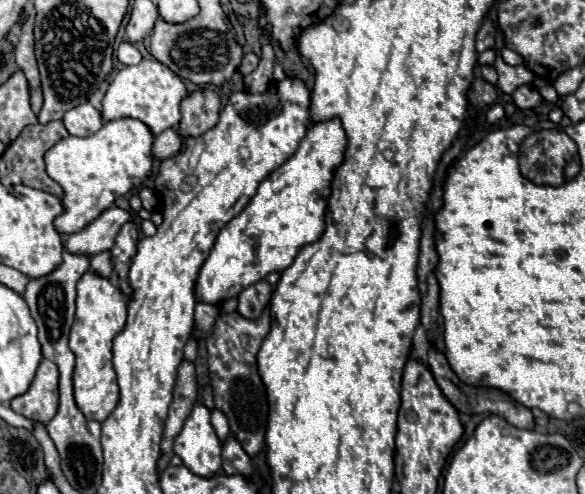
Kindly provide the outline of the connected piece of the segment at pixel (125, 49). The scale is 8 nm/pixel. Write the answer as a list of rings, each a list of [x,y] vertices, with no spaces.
[[[128,41],[120,43],[116,55],[118,55],[120,63],[124,63],[124,65],[136,65],[136,63],[142,61],[142,53],[136,49],[134,43],[128,43]]]

